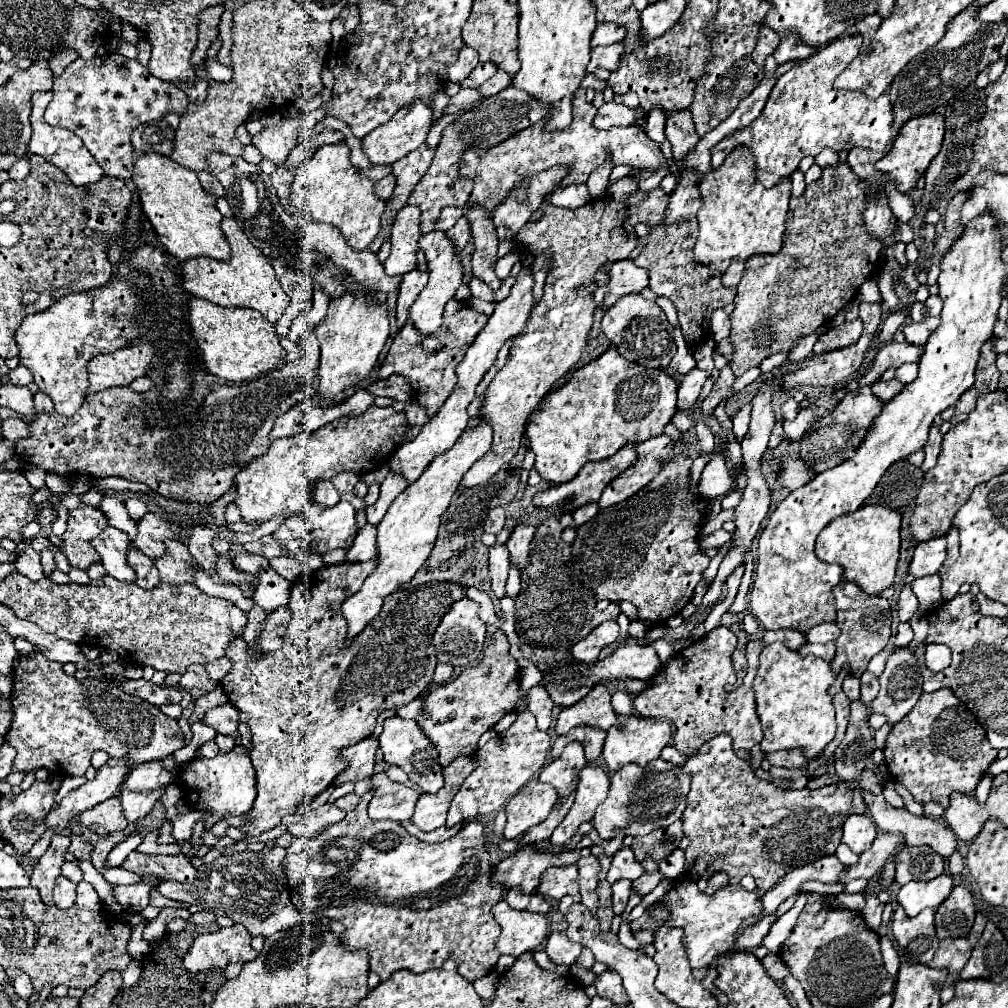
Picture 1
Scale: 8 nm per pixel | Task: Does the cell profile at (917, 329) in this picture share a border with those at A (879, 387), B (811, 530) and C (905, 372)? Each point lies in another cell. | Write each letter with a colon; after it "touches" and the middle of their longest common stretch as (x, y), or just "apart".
A: apart
B: touches (933, 331)
C: apart

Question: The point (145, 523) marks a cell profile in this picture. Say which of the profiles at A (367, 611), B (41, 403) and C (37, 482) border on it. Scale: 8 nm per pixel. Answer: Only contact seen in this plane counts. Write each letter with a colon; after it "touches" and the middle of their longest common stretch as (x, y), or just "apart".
A: apart
B: apart
C: apart

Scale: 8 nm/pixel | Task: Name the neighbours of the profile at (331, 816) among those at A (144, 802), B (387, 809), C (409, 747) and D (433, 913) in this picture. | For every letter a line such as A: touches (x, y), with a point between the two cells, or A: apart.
A: apart
B: apart
C: apart
D: touches (322, 830)

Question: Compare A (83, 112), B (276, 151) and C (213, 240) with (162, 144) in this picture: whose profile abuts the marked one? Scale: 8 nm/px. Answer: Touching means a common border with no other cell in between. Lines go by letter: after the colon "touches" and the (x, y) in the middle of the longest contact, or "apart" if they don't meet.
A: touches (137, 127)
B: apart
C: touches (153, 152)

